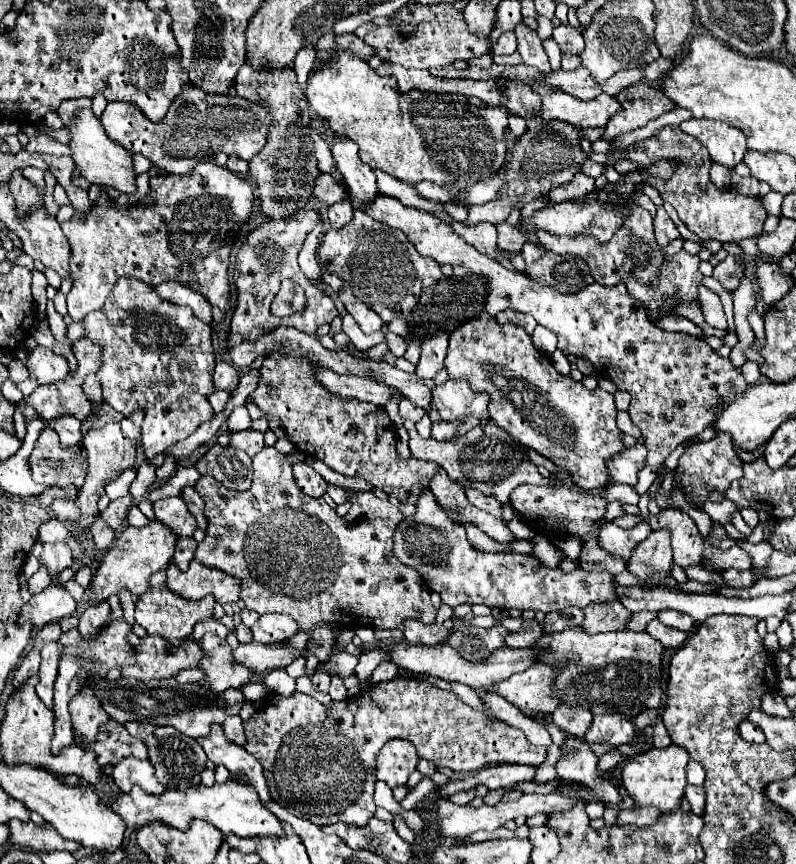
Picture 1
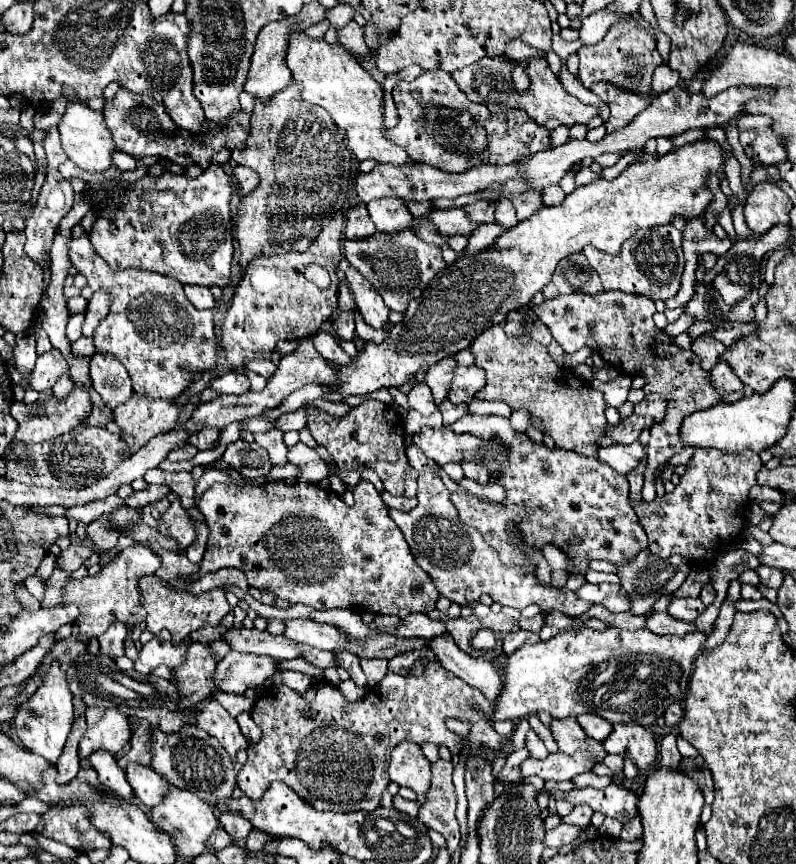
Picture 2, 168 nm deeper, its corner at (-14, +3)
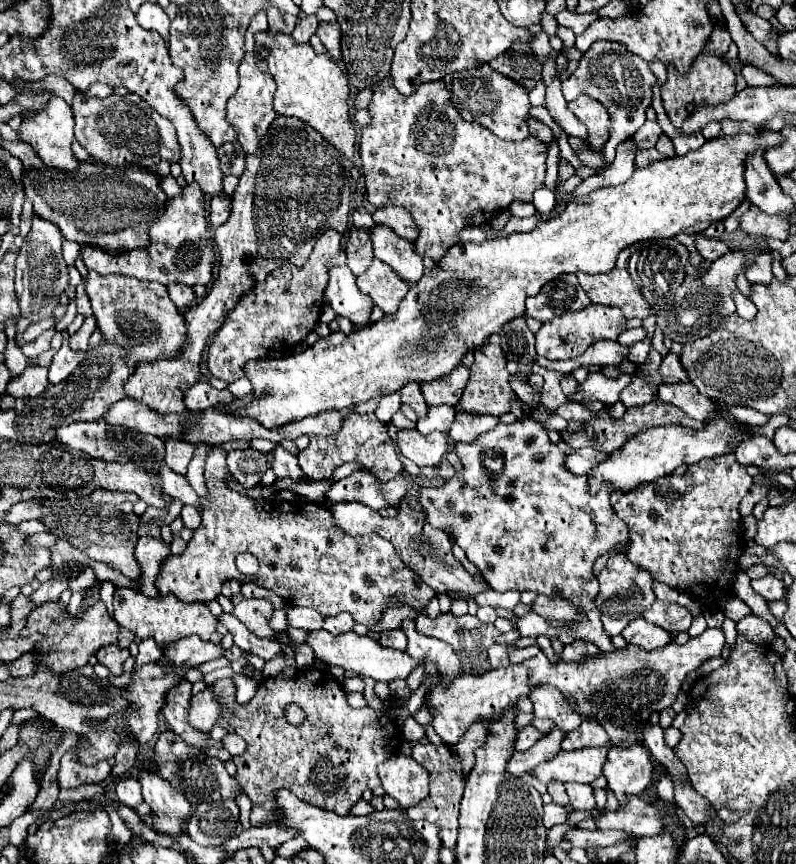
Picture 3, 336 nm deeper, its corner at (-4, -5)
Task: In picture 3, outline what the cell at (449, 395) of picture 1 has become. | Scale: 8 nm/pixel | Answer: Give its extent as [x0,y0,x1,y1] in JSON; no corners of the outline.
[419,364,469,406]

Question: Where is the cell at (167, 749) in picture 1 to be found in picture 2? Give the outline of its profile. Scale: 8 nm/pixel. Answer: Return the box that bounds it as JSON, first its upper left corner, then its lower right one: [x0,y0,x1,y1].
[151,724,237,804]

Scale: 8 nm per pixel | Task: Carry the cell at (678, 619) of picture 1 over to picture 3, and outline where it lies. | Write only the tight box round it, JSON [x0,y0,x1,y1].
[641,600,693,632]

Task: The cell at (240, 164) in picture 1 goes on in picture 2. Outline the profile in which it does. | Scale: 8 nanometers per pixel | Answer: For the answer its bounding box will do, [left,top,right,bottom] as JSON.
[235,164,259,194]

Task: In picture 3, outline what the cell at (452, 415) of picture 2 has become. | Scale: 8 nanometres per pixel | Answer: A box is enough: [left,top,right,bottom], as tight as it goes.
[449,412,499,442]

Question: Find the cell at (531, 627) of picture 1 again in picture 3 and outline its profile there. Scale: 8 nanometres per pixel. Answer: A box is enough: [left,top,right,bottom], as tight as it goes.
[489,646,509,668]

